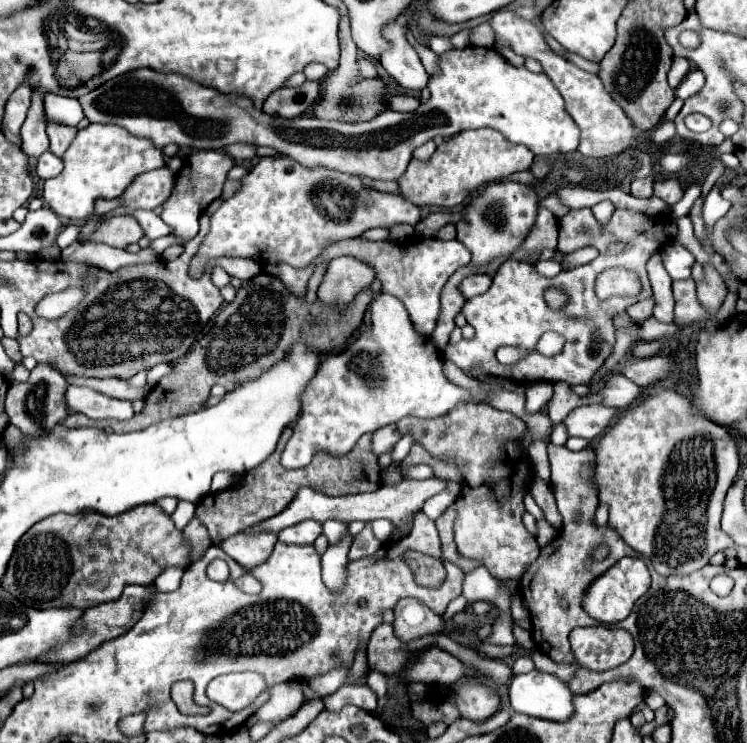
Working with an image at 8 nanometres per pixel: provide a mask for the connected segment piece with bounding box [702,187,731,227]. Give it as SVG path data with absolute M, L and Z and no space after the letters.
M714 187L714 189L706 195L704 209L702 209L706 227L712 227L720 217L724 217L724 215L726 215L726 211L728 211L730 207L730 202L725 202L725 200L720 198L720 189L718 189L718 187Z

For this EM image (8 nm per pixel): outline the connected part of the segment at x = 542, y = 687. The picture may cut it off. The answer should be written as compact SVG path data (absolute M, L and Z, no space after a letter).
M536 669L514 677L510 683L512 709L530 717L566 721L574 711L572 697L574 695L568 691L564 681L552 673L542 673Z

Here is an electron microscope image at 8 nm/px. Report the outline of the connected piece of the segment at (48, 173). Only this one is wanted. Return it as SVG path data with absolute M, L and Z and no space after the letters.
M46 151L44 155L38 157L38 165L36 165L36 173L40 179L50 179L56 177L62 171L62 159L56 157L54 153Z

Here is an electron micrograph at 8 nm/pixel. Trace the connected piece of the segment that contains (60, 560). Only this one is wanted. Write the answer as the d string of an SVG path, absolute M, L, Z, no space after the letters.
M154 503L134 507L114 517L106 517L94 511L82 511L78 515L60 513L36 523L36 527L30 527L28 535L20 539L16 545L16 559L12 559L12 567L8 567L8 575L4 575L2 587L22 603L32 603L32 607L72 605L88 609L118 599L126 585L152 585L166 567L188 569L192 563L190 551L190 541L180 529L174 527L170 515L166 515Z

